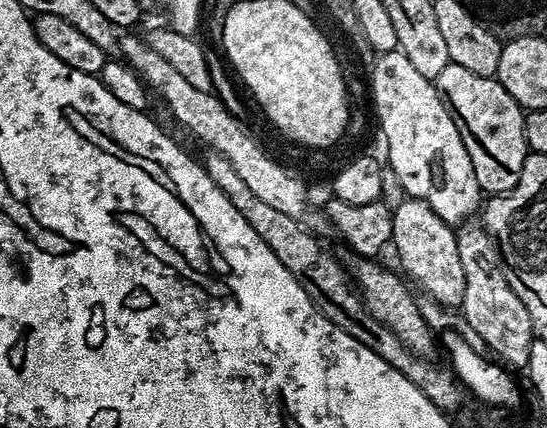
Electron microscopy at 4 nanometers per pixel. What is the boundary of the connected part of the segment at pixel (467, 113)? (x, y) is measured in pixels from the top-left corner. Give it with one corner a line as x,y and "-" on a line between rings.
453,61
433,81
445,108
457,124
457,132
461,132
469,160
473,160
473,172
480,191
487,196
509,192
517,180
521,180
529,153
525,144
523,107
505,92
498,78
476,76

